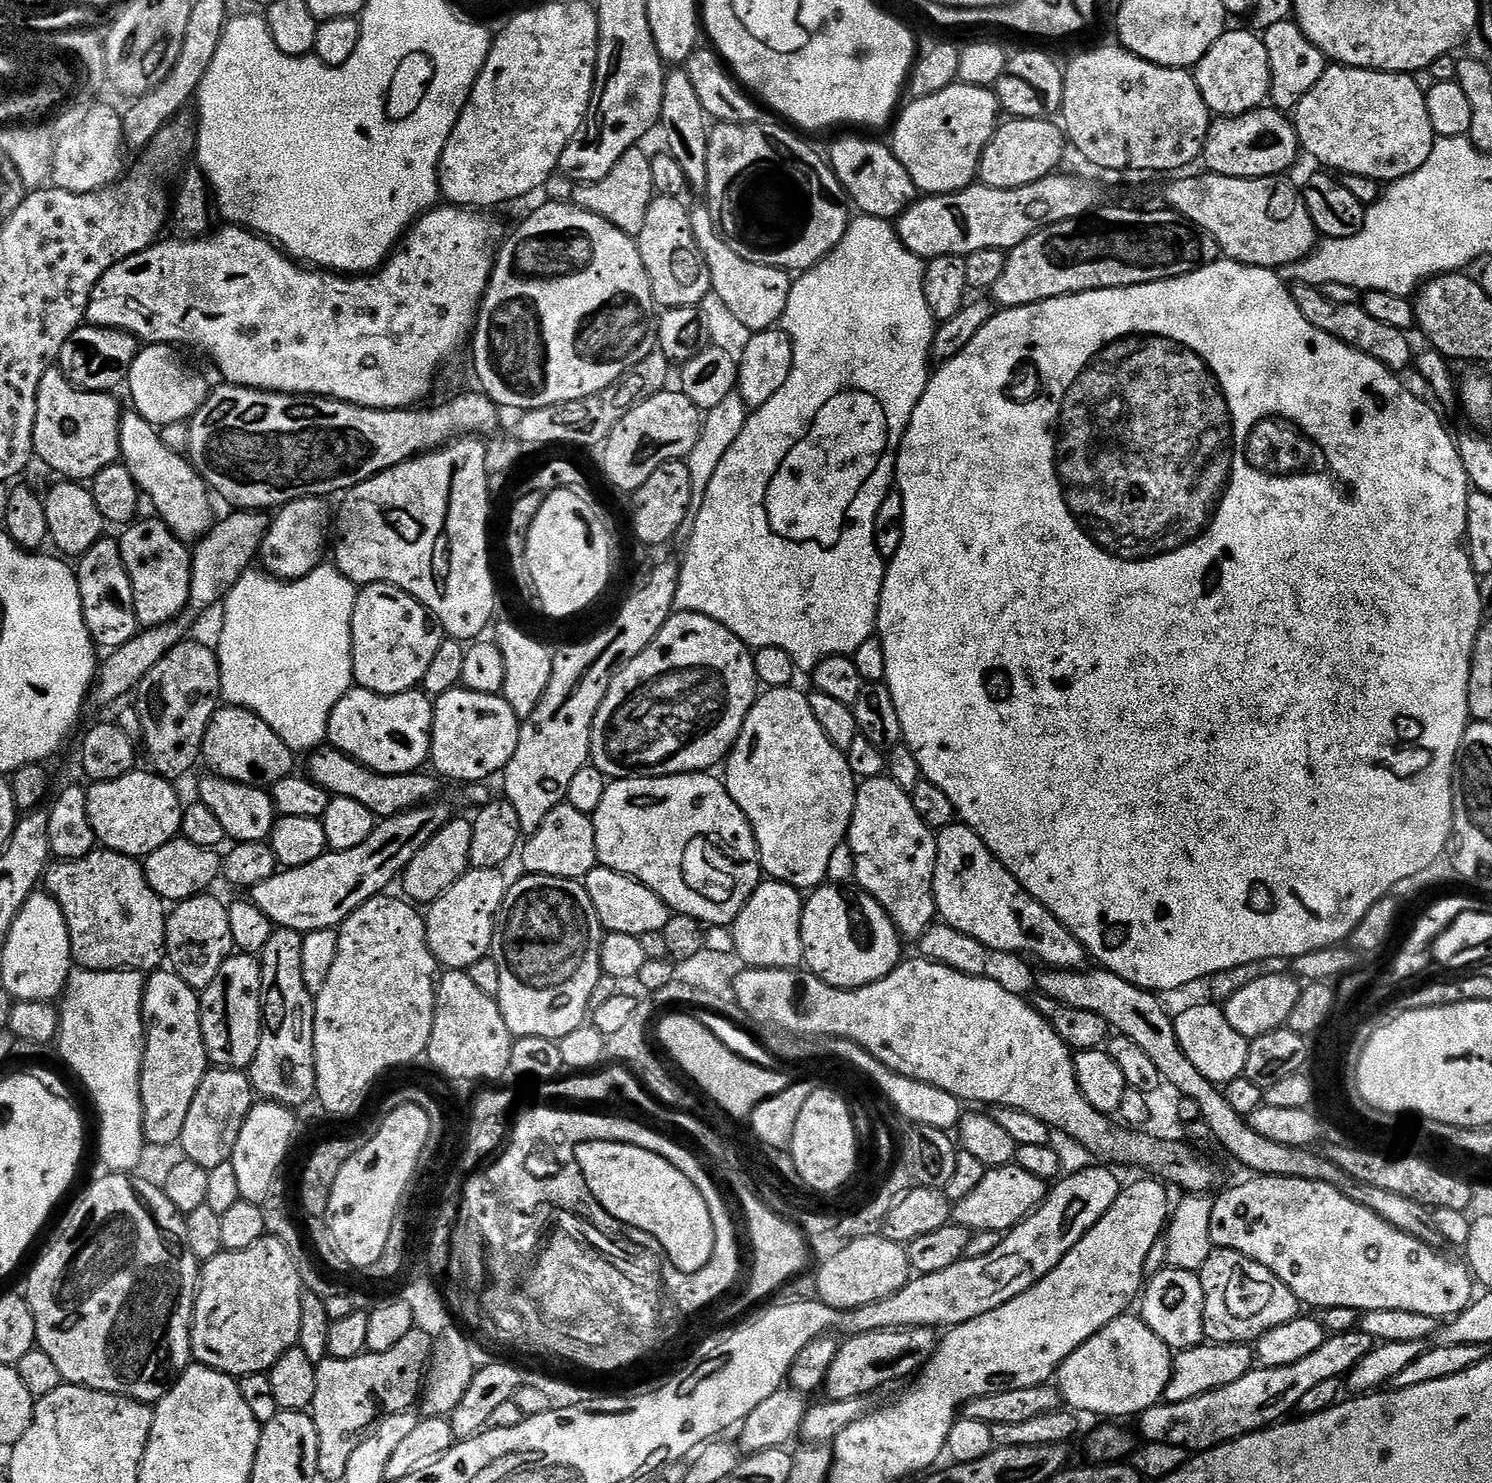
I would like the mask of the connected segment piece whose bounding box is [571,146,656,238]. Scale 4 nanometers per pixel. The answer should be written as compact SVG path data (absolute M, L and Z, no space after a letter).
M637 146L626 150L622 158L618 158L618 166L593 184L577 184L573 190L571 203L586 210L590 214L598 214L606 222L610 222L627 236L639 238L642 225L646 223L646 210L656 196L654 177L650 171L652 156L643 152L643 147Z

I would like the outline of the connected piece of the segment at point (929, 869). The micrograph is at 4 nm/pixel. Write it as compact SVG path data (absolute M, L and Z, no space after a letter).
M887 775L863 781L856 789L854 814L848 827L846 843L854 854L855 883L880 903L905 941L919 941L937 919L934 898L934 866L936 865L936 832L918 818L911 795L900 789Z

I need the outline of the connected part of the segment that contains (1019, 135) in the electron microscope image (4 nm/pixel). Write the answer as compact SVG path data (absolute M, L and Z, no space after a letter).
M1005 119L992 135L992 141L980 159L978 173L979 183L988 188L1010 190L1030 186L1042 178L1053 175L1064 160L1066 133L1059 123L1046 120L1013 120Z

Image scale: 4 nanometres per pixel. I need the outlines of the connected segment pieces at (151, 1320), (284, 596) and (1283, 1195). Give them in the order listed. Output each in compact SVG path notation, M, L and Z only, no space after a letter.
M104 1174L101 1180L96 1180L76 1201L72 1204L72 1209L65 1214L60 1220L60 1229L56 1232L56 1237L48 1244L48 1249L40 1256L40 1261L32 1268L32 1273L28 1276L28 1292L26 1291L26 1299L30 1310L34 1314L34 1326L36 1327L36 1343L43 1352L50 1354L50 1358L58 1365L58 1374L62 1374L65 1384L77 1384L83 1388L93 1388L99 1392L109 1392L115 1396L128 1396L131 1400L142 1400L145 1402L155 1402L161 1400L167 1394L173 1384L179 1380L180 1375L188 1369L188 1365L193 1363L192 1359L192 1313L196 1310L196 1293L200 1286L200 1270L201 1261L194 1258L194 1254L190 1250L190 1242L186 1242L186 1222L184 1221L185 1213L179 1212L174 1206L174 1202L170 1202L170 1198L166 1198L163 1187L159 1183L151 1184L148 1180L135 1180L137 1177L132 1174Z
M325 562L320 565L319 568L315 568L311 574L308 576L303 576L300 580L277 580L276 577L268 575L267 572L263 570L249 570L245 572L243 578L236 583L234 590L230 590L228 599L224 601L222 605L222 611L224 611L224 625L220 628L220 644L218 643L218 655L220 658L220 691L222 693L223 699L227 701L229 705L233 708L249 708L254 714L258 714L258 718L262 718L262 722L266 722L266 726L270 726L274 730L274 734L278 734L278 738L282 738L282 742L286 742L286 746L291 748L293 753L301 754L300 752L305 752L305 754L311 753L313 750L319 749L321 745L327 741L328 738L328 719L330 714L334 710L334 706L338 706L338 702L343 698L343 696L348 695L350 689L353 687L354 681L352 678L352 615L354 614L354 602L356 601L356 594L358 588L357 585L351 584L345 576L342 575L336 569L335 563Z
M1253 1175L1252 1180L1245 1184L1240 1184L1237 1188L1232 1188L1229 1192L1224 1192L1220 1197L1212 1200L1212 1213L1210 1214L1210 1238L1216 1248L1229 1248L1270 1270L1276 1275L1287 1288L1300 1299L1301 1305L1309 1309L1333 1308L1334 1306L1346 1306L1353 1308L1355 1312L1365 1313L1374 1310L1410 1310L1410 1314L1426 1314L1434 1318L1437 1322L1447 1321L1449 1318L1457 1317L1473 1304L1474 1294L1472 1294L1472 1284L1474 1277L1467 1265L1456 1260L1451 1260L1448 1256L1443 1256L1431 1244L1424 1244L1418 1238L1390 1226L1390 1222L1382 1222L1378 1214L1366 1210L1366 1206L1358 1206L1358 1202L1350 1202L1346 1194L1338 1194L1334 1186L1326 1186L1326 1182L1310 1182L1302 1178L1278 1178L1277 1176L1257 1176Z

